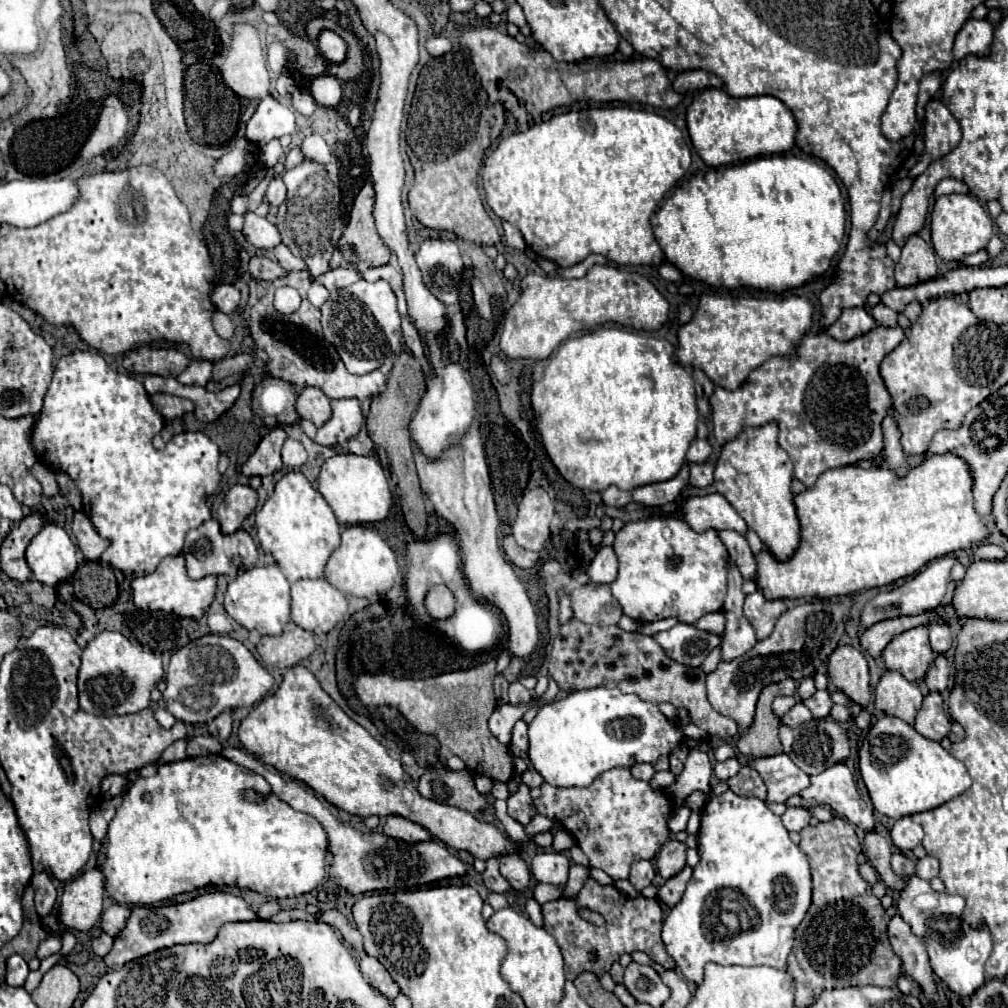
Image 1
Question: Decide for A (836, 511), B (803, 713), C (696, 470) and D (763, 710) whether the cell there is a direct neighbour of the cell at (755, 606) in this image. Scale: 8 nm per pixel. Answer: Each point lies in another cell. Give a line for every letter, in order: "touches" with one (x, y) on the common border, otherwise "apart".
A: touches (772, 598)
B: apart
C: apart
D: apart

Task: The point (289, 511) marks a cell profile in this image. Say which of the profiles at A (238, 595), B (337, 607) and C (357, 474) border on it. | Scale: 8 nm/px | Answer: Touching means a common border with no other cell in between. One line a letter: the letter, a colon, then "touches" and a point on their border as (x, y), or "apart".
A: touches (283, 573)
B: touches (307, 578)
C: touches (327, 503)

